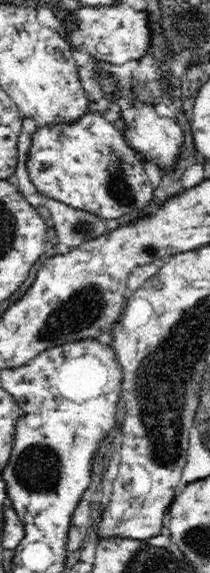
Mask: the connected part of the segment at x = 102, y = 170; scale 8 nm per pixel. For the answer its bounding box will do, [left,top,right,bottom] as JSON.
[25,113,155,219]

